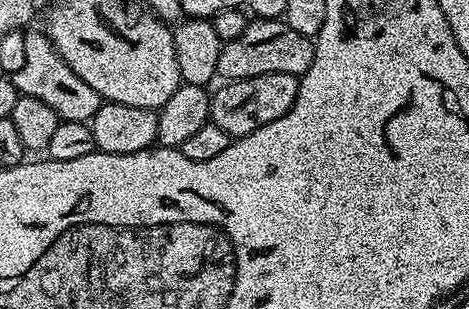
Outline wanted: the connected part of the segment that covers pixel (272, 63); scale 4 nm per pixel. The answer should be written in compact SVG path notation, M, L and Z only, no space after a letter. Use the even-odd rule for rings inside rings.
M255 18L248 23L247 28L241 34L241 38L233 38L224 43L221 58L217 58L217 70L219 71L219 76L227 82L253 78L261 74L293 74L302 78L309 70L309 66L313 66L314 57L315 45L312 37L297 34L297 30L293 30L293 26L289 26L286 20L282 18L278 20Z

